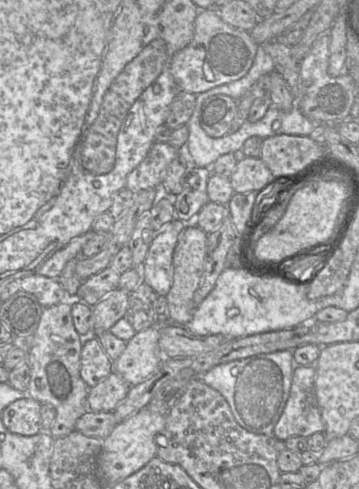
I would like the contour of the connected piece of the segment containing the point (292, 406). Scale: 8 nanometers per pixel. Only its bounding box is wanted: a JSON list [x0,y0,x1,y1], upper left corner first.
[273,365,325,439]

